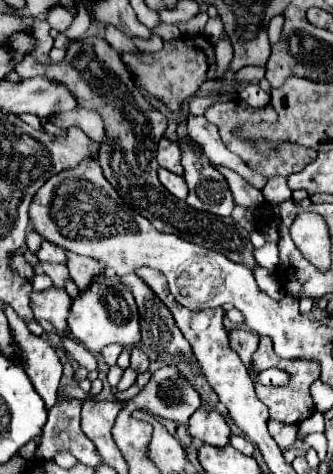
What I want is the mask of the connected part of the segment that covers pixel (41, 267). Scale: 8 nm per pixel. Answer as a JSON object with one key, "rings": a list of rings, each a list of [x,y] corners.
{"rings":[[[40,262],[36,266],[36,274],[48,274],[54,282],[56,288],[64,288],[66,282],[70,282],[70,274],[68,274],[68,268],[66,266],[58,266],[58,264],[46,264],[46,262]]]}

